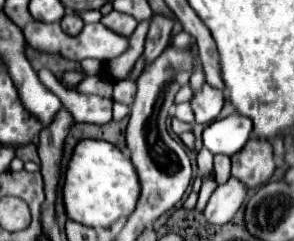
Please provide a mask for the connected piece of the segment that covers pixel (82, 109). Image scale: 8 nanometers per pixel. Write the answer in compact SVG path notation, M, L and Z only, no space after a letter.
M40 69L38 77L50 91L54 91L60 97L62 105L72 113L74 121L104 125L112 119L112 101L110 99L102 99L96 95L82 95L76 89L66 89L54 77L54 73L48 69Z

